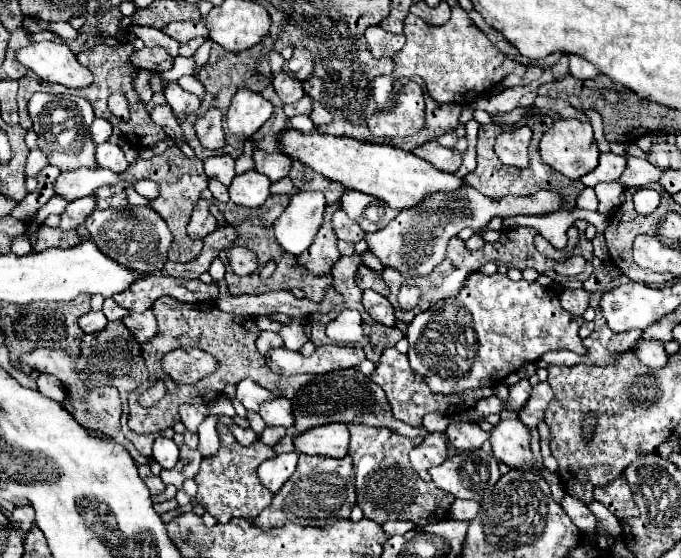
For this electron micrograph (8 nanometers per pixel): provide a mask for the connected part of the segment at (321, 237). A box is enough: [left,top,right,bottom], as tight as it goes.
[298,204,340,276]

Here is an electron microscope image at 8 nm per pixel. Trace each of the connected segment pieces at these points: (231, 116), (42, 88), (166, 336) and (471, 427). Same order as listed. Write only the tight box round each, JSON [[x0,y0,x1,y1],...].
[[226,90,272,138],[18,72,52,128],[128,298,310,434],[446,422,490,452]]

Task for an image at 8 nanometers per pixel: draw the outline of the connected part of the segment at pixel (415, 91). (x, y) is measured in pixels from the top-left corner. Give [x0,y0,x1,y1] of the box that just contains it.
[368,82,424,138]

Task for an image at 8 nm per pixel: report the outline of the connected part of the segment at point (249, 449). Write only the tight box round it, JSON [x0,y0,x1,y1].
[194,426,274,524]

